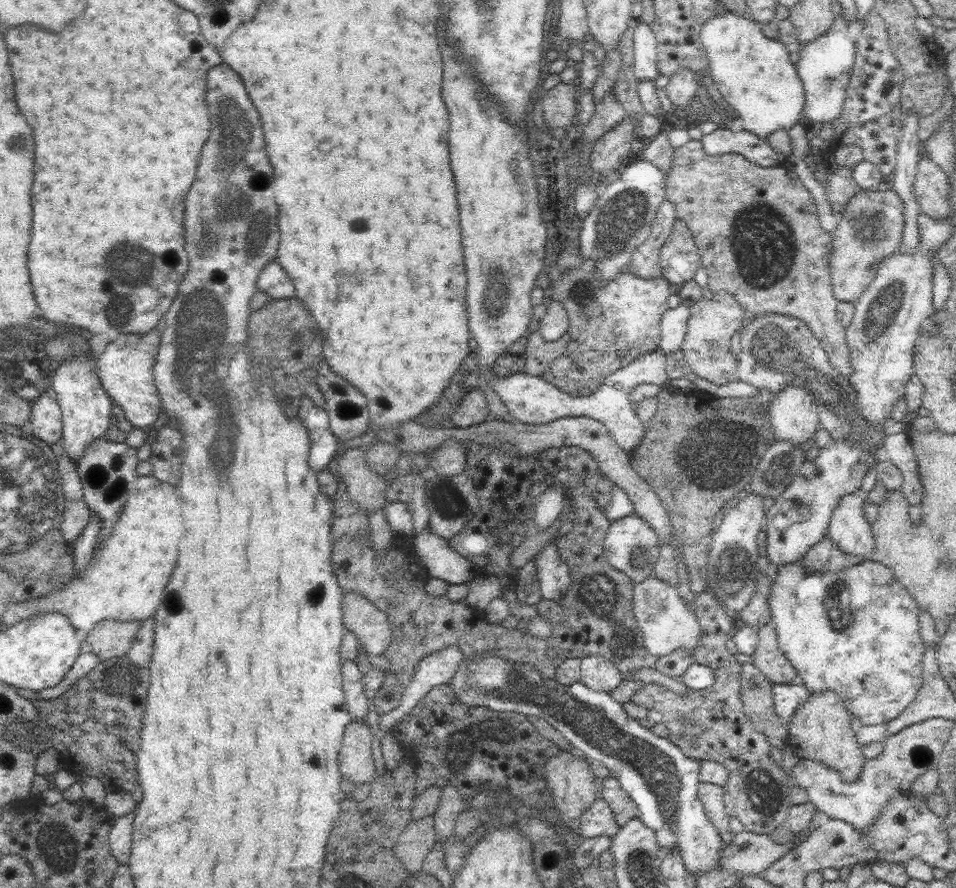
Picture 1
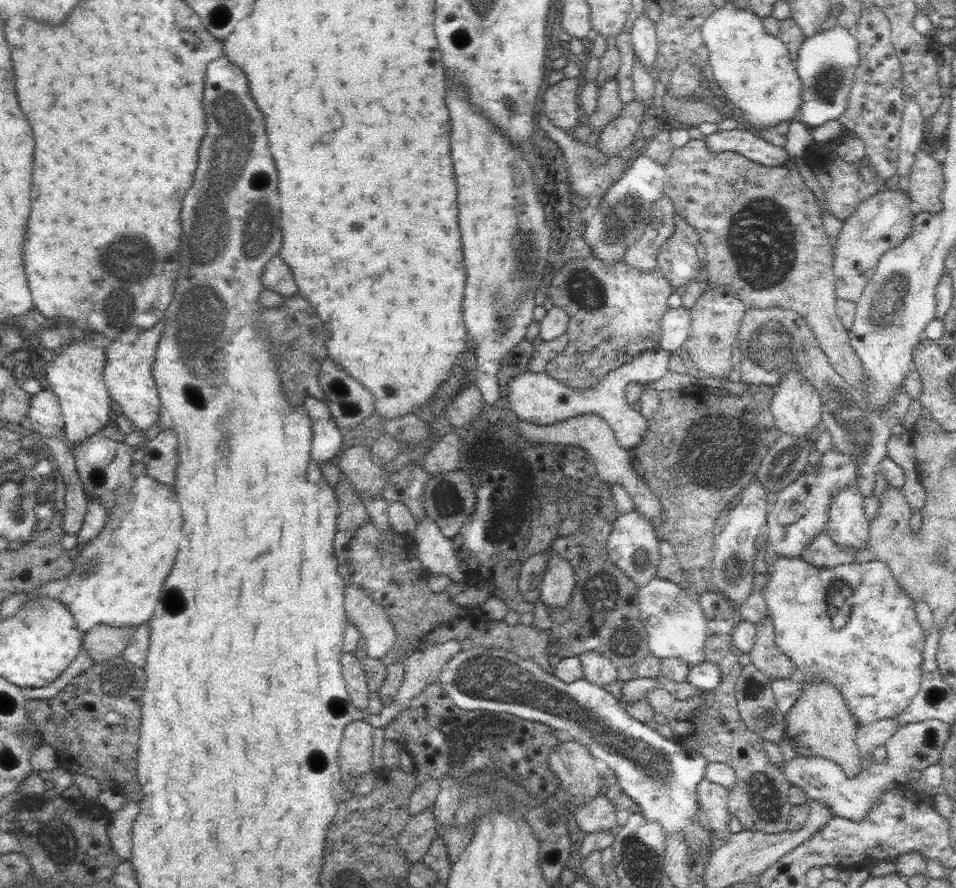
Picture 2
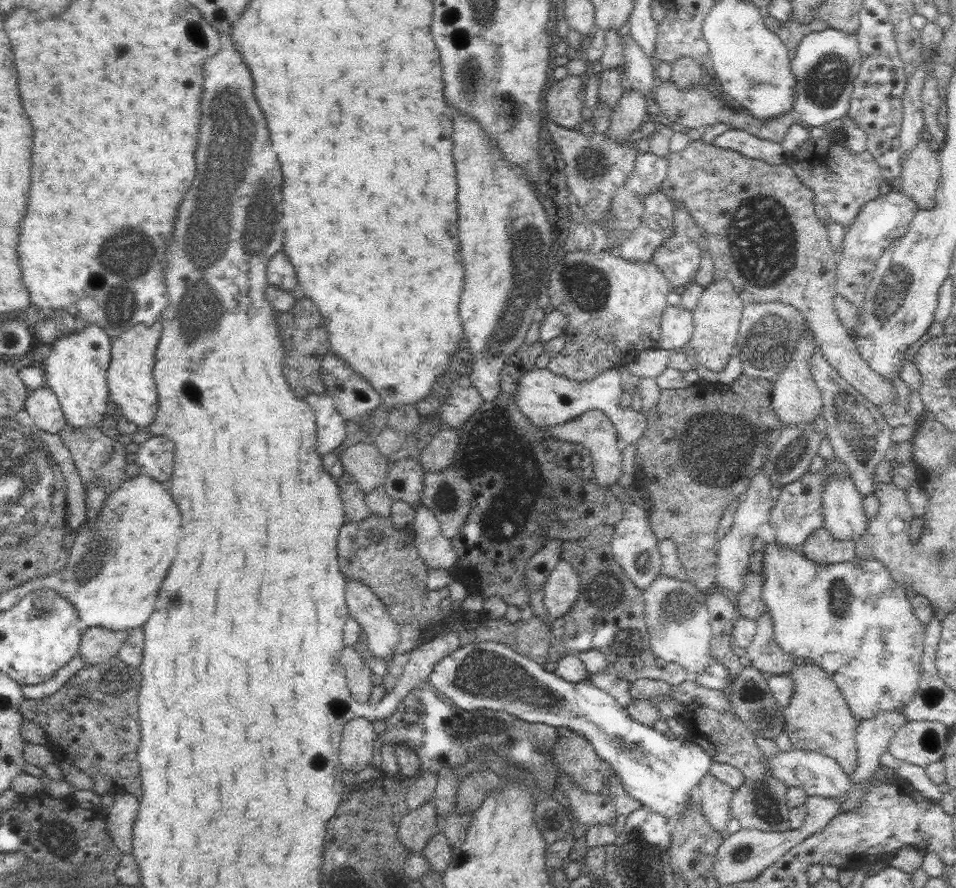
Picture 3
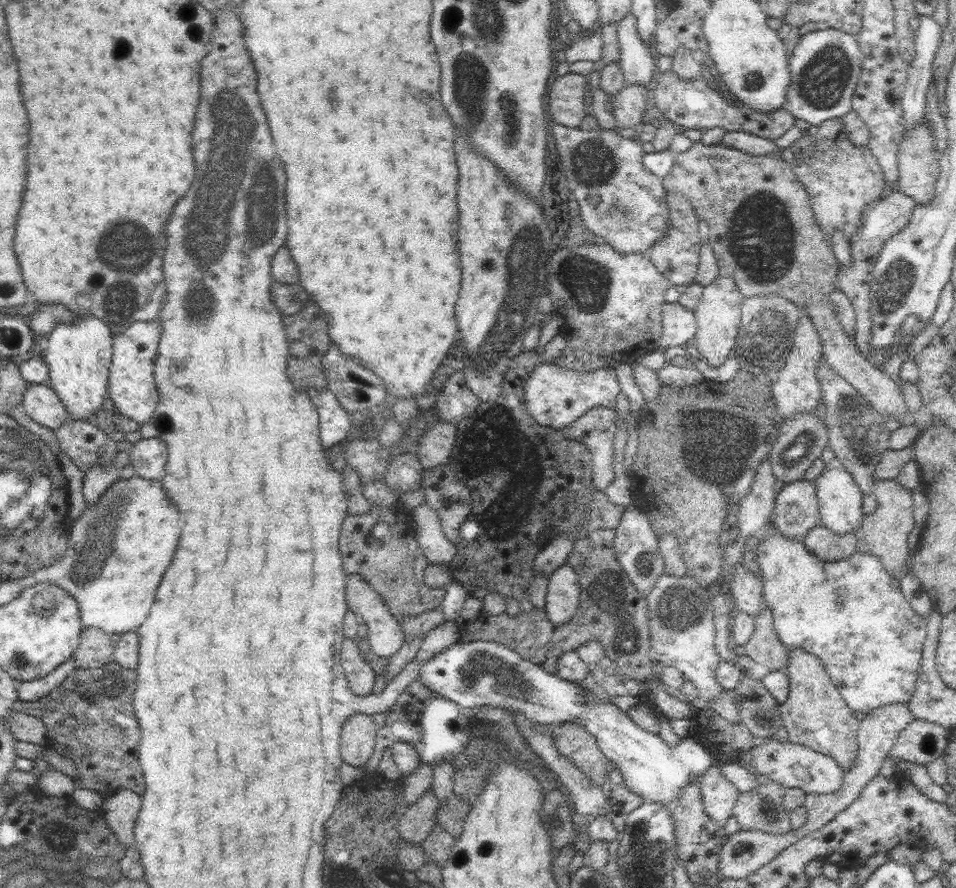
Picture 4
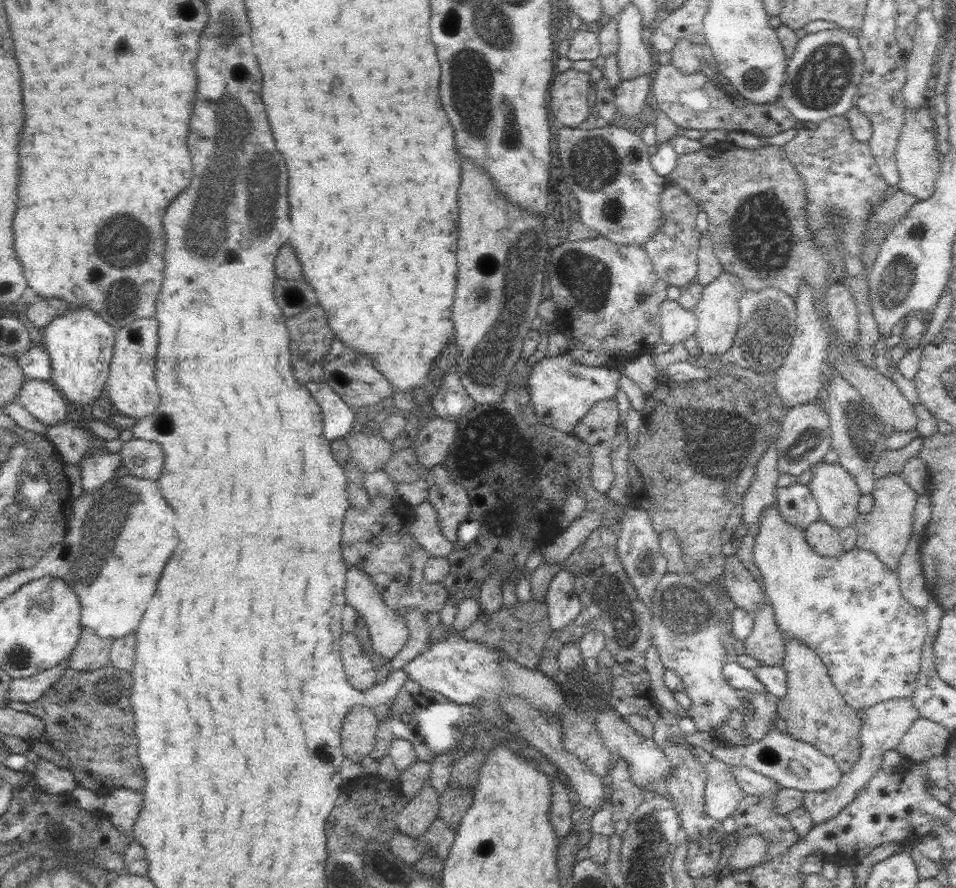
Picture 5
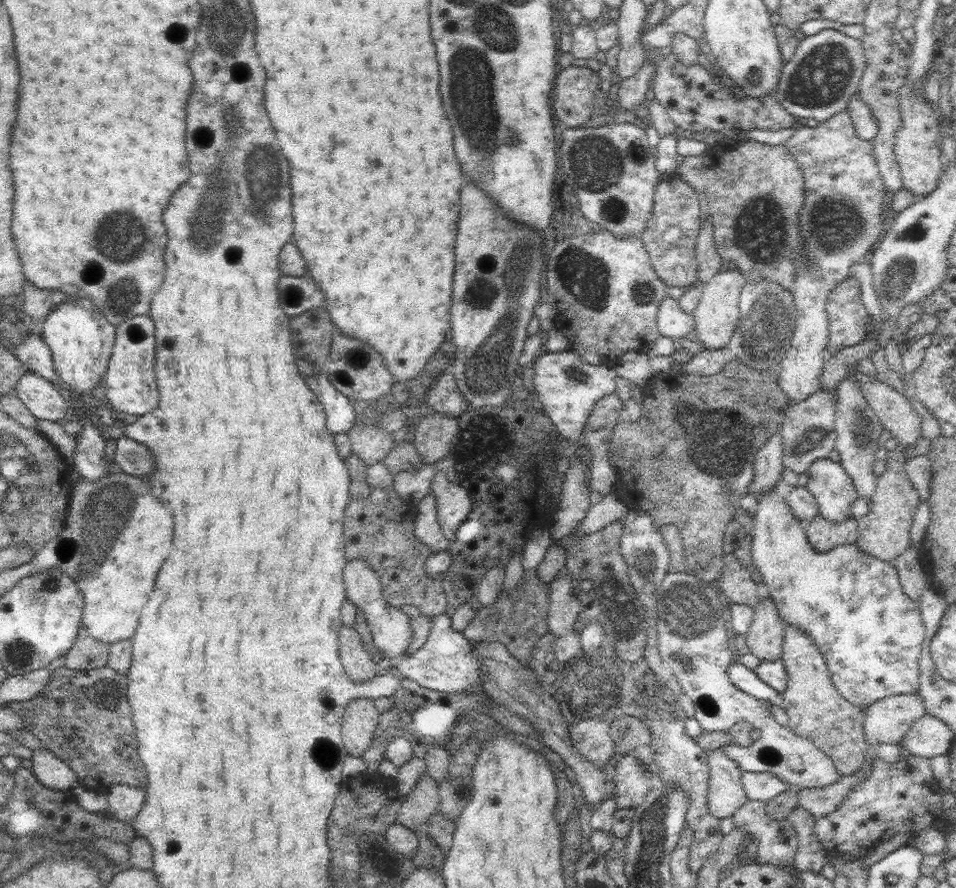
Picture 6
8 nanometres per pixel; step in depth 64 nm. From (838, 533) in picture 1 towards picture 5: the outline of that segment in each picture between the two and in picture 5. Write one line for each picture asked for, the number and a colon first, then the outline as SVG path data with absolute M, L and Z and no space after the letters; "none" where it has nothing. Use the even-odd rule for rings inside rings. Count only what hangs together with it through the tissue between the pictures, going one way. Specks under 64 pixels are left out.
2: M855 484L841 488L833 496L823 532L827 532L839 546L859 550L869 542L869 520L865 516L863 500L865 496Z
3: M847 474L831 476L829 484L823 488L821 502L823 528L827 528L835 540L855 542L865 534L869 518L863 510L863 496Z
4: M831 464L813 482L817 490L821 524L839 536L849 532L855 534L855 530L861 528L865 512L863 494L853 476L839 464Z
5: M825 460L813 464L809 470L813 472L813 478L807 486L819 504L821 520L833 528L857 524L861 492L851 474L839 462L827 464Z

